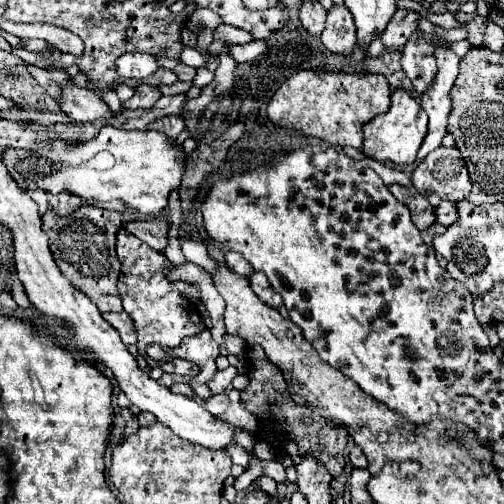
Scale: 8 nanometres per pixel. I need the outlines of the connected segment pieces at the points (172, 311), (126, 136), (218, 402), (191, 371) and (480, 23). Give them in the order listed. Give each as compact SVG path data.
M121 228L117 232L117 256L121 260L121 276L119 276L121 284L125 278L125 286L119 286L117 282L117 288L123 300L123 310L133 318L137 328L137 350L149 366L157 366L157 362L145 354L145 348L153 342L155 344L161 342L163 346L173 348L177 340L203 332L205 330L203 320L189 304L189 300L171 288L169 280L165 278L167 272L171 270L171 262L163 254L155 252L145 242L141 242L139 238Z
M103 126L91 140L49 140L33 148L9 148L1 160L21 190L69 192L83 200L121 200L143 214L157 214L169 204L169 192L179 188L185 170L183 150L155 130L119 130Z
M215 394L215 396L211 396L207 402L203 402L203 408L205 408L207 412L211 412L213 416L221 416L227 406L229 406L227 394Z
M181 358L159 362L159 366L163 368L163 372L173 372L173 374L181 374L181 376L195 376L195 374L199 374L199 366L195 366L193 362L181 360Z
M476 16L462 26L462 29L469 32L468 41L472 47L480 47L485 37L485 17Z

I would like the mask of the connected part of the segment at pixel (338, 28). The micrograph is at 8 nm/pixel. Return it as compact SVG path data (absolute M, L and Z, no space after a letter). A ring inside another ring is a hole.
M335 4L327 12L327 26L325 32L321 34L321 42L331 54L351 58L357 38L355 38L353 16L349 16L349 10L345 6Z

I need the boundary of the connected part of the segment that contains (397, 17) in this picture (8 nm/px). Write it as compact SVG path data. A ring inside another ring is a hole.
M397 10L393 14L393 20L389 22L389 28L385 30L385 36L381 38L385 46L397 50L401 48L409 36L413 32L417 32L417 22L419 22L419 14L413 12L413 10Z

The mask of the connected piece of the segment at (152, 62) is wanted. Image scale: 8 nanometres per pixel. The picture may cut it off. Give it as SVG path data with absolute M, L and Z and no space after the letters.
M127 52L119 56L115 62L115 70L123 78L143 80L153 72L157 72L157 68L159 68L157 60L153 56L141 56L141 52Z

